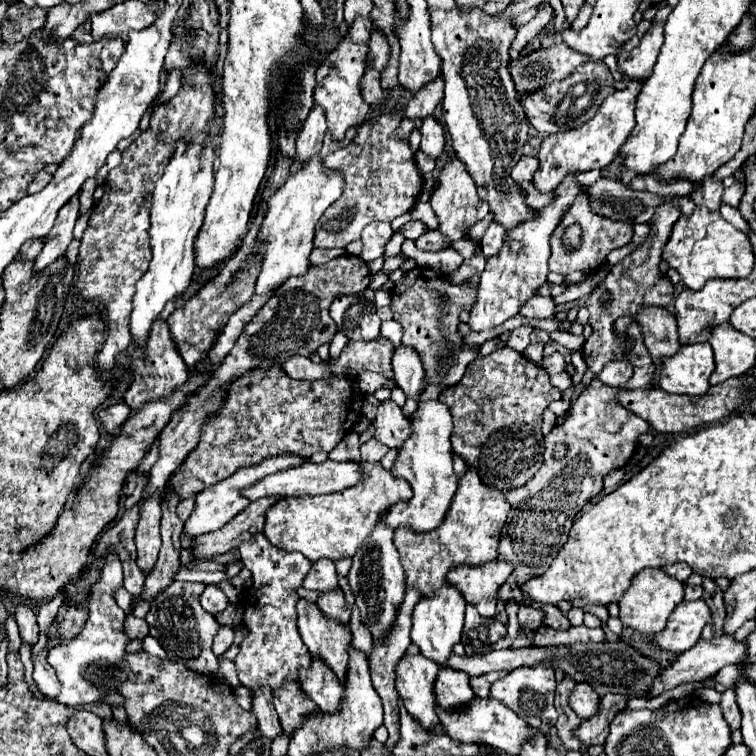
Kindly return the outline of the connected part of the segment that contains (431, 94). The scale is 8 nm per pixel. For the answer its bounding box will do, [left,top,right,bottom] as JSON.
[404,76,444,120]

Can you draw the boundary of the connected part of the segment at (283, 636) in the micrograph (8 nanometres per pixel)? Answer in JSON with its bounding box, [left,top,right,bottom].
[234,532,312,692]

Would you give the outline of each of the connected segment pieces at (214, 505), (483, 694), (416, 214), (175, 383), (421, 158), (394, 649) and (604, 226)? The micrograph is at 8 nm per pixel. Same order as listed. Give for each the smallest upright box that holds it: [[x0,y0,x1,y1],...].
[[184,454,308,536],[470,672,504,698],[410,203,439,230],[124,312,188,412],[415,151,436,174],[370,588,420,750],[550,194,632,276]]

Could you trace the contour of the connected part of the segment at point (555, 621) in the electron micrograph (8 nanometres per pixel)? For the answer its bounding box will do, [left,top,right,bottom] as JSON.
[532,602,570,630]

